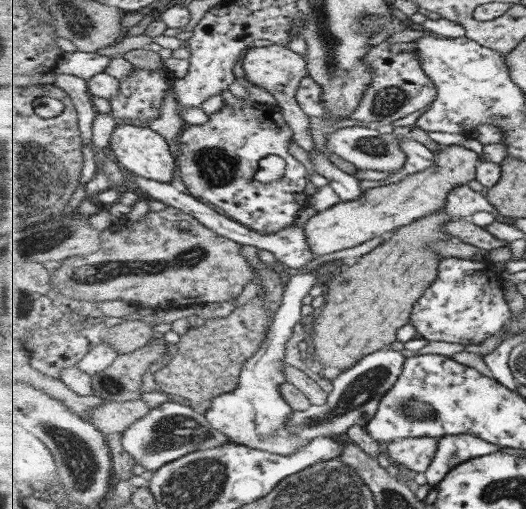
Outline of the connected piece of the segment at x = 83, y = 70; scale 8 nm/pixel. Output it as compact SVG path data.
M81 51L68 52L63 62L56 66L55 72L59 74L75 75L90 81L96 74L105 72L111 64L111 58L115 56L103 56L98 53L86 53Z

